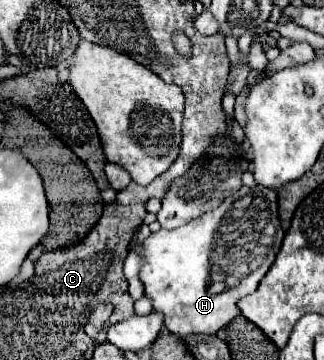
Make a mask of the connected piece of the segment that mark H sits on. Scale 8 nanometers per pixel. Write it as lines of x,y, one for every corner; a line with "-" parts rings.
269,187
243,189
237,195
227,197
217,209
189,221
183,227
171,231
159,229
151,233
141,245
143,265
139,279
145,285
145,295
153,301
153,309
165,315
165,327
173,335
215,335
239,315
237,301
257,289
259,281
273,265
281,249
283,237
285,233
279,221
277,193

